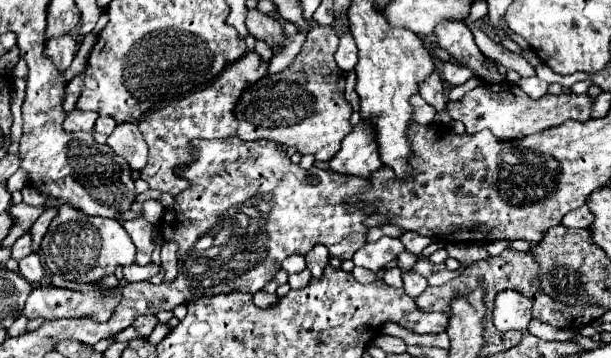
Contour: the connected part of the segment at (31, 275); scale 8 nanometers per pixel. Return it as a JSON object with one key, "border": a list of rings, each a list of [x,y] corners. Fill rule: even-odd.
{"border":[[[30,253],[28,257],[22,257],[22,261],[18,263],[20,267],[20,275],[28,281],[28,283],[40,283],[42,275],[44,275],[44,267],[40,263],[40,257],[38,253]]]}

